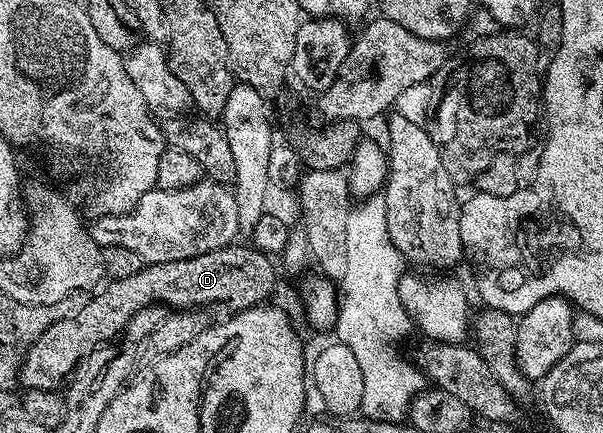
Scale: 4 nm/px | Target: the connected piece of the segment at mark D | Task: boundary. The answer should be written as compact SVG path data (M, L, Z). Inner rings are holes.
M233 243L218 251L206 251L206 255L194 255L190 259L153 265L146 263L126 279L109 280L108 286L105 284L99 290L101 293L90 298L77 313L69 317L57 316L46 331L38 335L24 356L19 384L24 385L25 390L59 390L99 345L115 342L134 315L160 307L156 305L169 305L168 309L172 311L229 305L229 310L239 311L265 304L276 289L273 258L252 248L251 244L240 244Z

